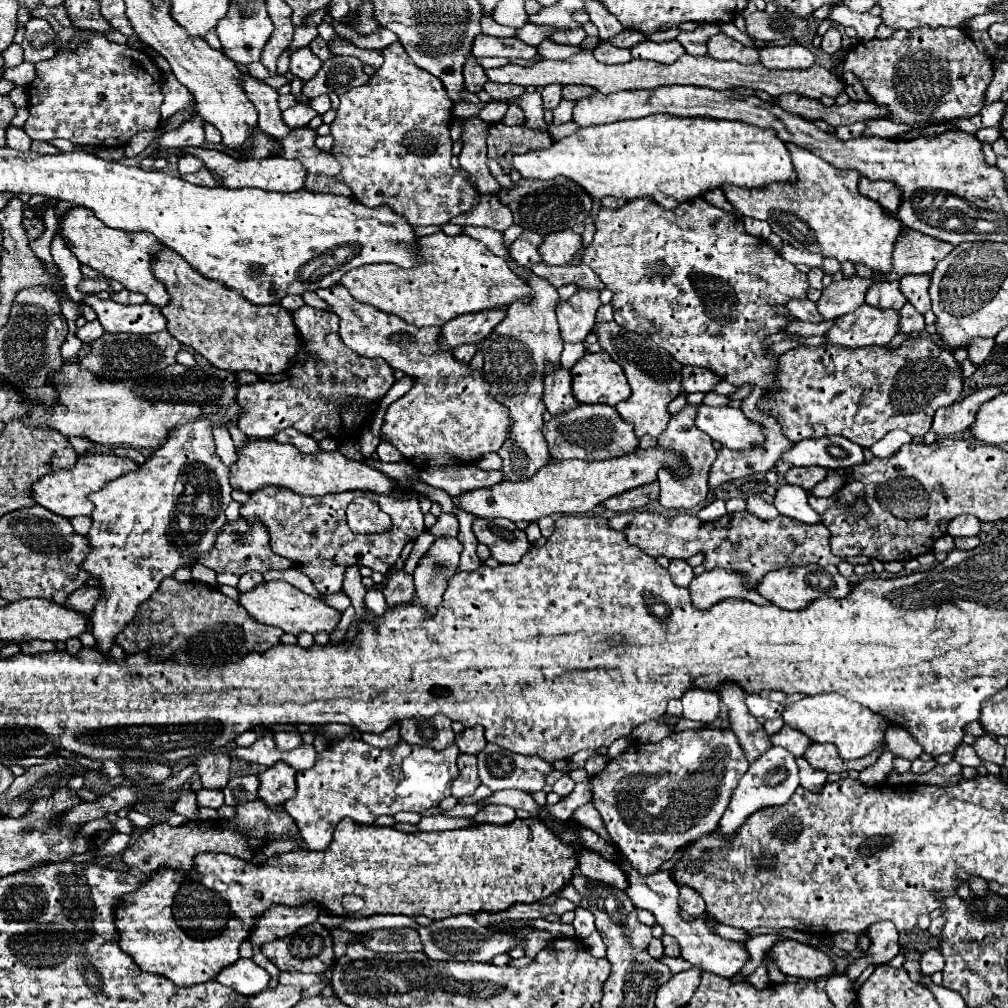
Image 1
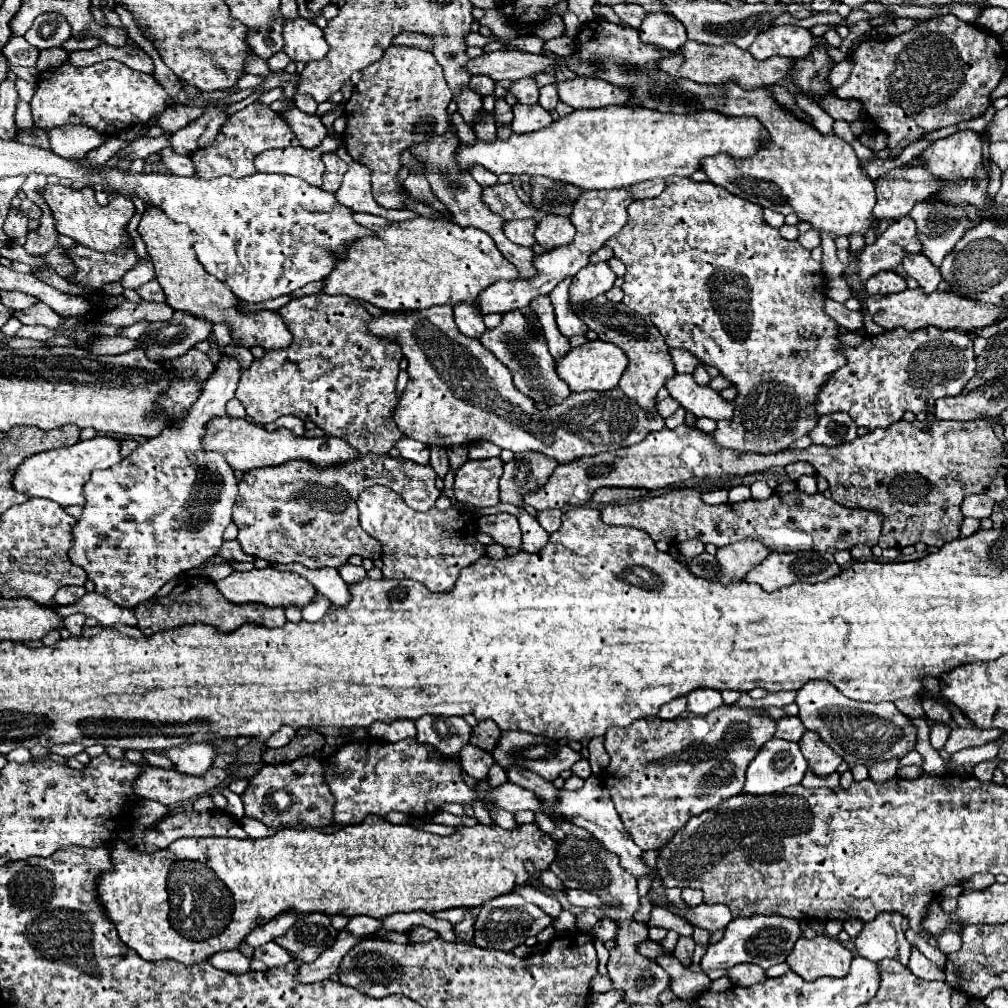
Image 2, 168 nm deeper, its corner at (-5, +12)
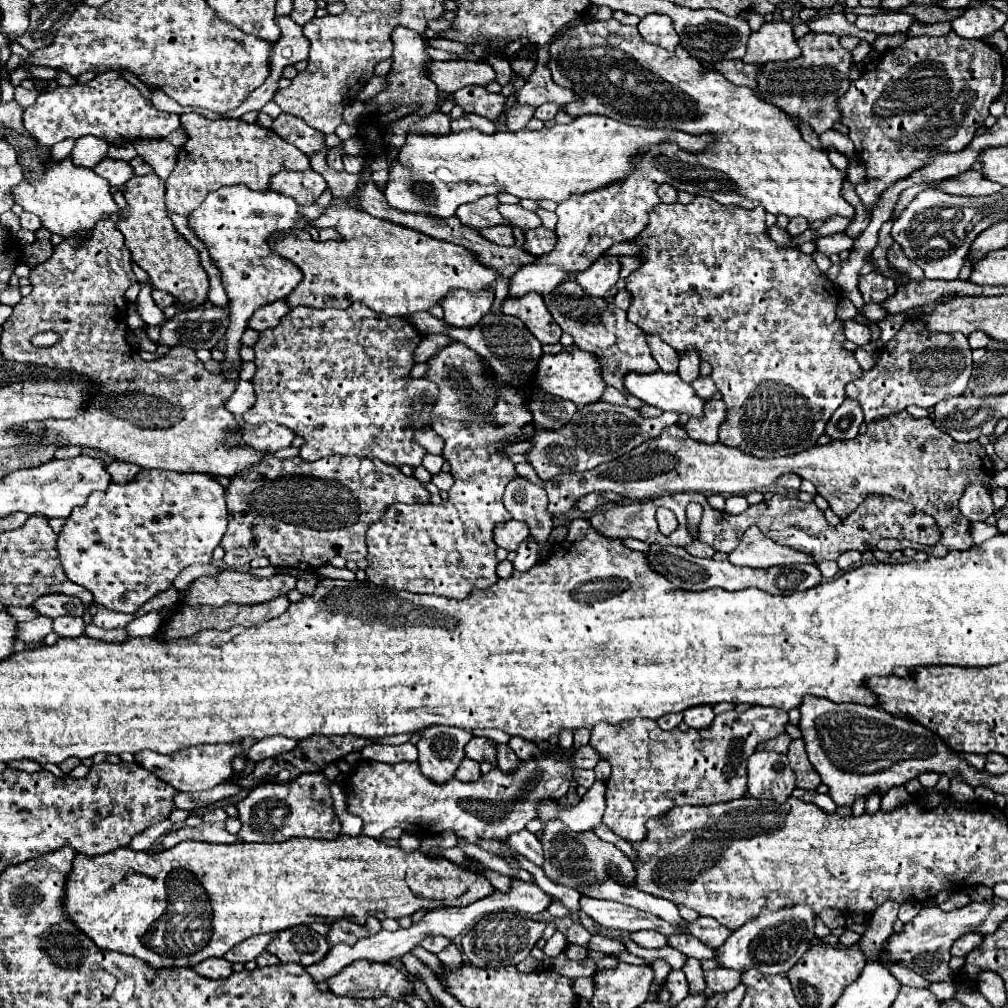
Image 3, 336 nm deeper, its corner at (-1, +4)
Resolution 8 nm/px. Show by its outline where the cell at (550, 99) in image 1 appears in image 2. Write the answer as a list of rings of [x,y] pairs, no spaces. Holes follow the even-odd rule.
[[[556,82],[540,88],[540,100],[538,100],[540,106],[544,106],[546,110],[554,110],[556,104],[558,104],[558,100],[560,98],[558,98],[558,90],[556,90]]]

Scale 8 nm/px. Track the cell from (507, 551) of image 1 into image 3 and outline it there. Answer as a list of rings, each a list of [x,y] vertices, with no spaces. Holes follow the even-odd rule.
[[[508,520],[494,526],[494,542],[506,550],[518,550],[518,546],[528,538],[528,526],[518,520]]]

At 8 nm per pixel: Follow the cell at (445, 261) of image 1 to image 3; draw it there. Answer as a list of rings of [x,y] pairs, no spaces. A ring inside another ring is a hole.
[[[328,204],[326,210],[316,220],[312,220],[312,226],[314,228],[336,228],[338,234],[342,236],[342,240],[316,242],[308,230],[278,232],[268,240],[272,252],[290,260],[302,272],[302,282],[286,296],[286,304],[290,308],[296,308],[296,306],[348,308],[352,302],[364,302],[368,308],[388,314],[388,316],[408,316],[408,314],[414,314],[420,310],[430,310],[452,288],[480,290],[480,288],[488,288],[496,280],[496,272],[492,272],[492,268],[484,268],[476,260],[476,256],[472,256],[458,244],[436,240],[418,230],[370,216],[370,214],[354,210],[354,208]]]

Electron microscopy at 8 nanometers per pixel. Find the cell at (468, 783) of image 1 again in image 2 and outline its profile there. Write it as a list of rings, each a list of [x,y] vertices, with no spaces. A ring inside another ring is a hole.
[[[466,744],[462,750],[460,750],[460,762],[462,762],[462,770],[476,778],[476,780],[484,780],[490,766],[492,766],[492,754],[478,748],[478,746],[472,746],[472,744]]]

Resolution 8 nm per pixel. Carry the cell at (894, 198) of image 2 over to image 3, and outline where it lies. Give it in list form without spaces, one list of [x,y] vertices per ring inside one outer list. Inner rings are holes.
[[[968,170],[962,174],[962,178],[950,178],[938,182],[936,188],[954,196],[988,196],[1000,192],[1002,186],[992,180],[984,180],[984,176],[980,176],[978,170]]]

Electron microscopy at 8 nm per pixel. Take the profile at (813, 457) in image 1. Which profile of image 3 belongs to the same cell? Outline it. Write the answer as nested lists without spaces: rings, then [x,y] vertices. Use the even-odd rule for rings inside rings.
[[[844,400],[844,404],[832,414],[826,434],[832,436],[832,440],[850,440],[858,434],[862,422],[864,422],[862,406],[854,400]]]

